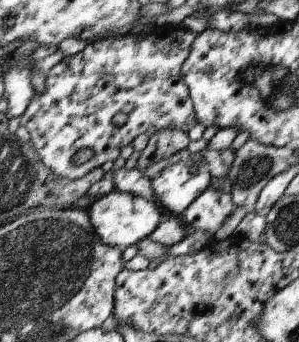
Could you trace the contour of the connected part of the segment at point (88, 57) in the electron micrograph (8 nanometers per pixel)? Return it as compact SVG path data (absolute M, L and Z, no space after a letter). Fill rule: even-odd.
M164 25L136 35L90 43L74 57L64 57L54 65L46 73L42 93L32 95L18 119L28 129L40 163L56 177L74 181L92 169L100 169L102 163L114 161L120 149L138 135L154 135L168 129L188 133L198 121L180 69L196 37L196 33L180 25ZM116 113L126 115L120 127L112 123ZM84 147L92 149L94 155L84 165L74 167L70 157Z

